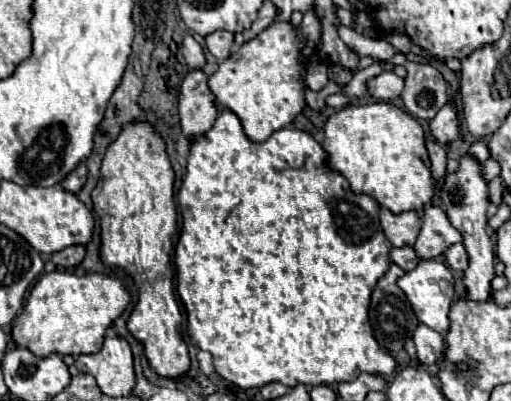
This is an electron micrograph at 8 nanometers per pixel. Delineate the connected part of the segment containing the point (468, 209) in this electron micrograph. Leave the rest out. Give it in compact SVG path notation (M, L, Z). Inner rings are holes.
M464 154L458 160L458 172L454 174L446 174L444 182L440 186L440 198L442 198L442 208L448 216L448 220L452 222L452 226L462 234L464 238L464 246L468 252L468 260L470 266L464 272L464 286L466 286L466 296L470 300L486 300L490 296L490 282L494 278L494 248L492 248L492 240L486 232L488 226L488 218L486 218L486 210L490 206L490 194L488 194L488 182L484 180L482 172L484 166L482 162L478 162L472 154Z

